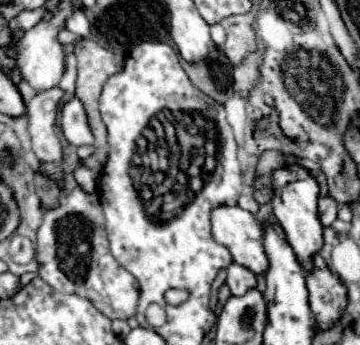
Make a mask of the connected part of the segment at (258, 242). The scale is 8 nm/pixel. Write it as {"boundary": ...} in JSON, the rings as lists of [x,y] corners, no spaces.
{"boundary":[[[220,206],[212,212],[214,238],[230,250],[236,264],[252,270],[256,276],[268,270],[262,232],[256,216],[240,206]]]}

